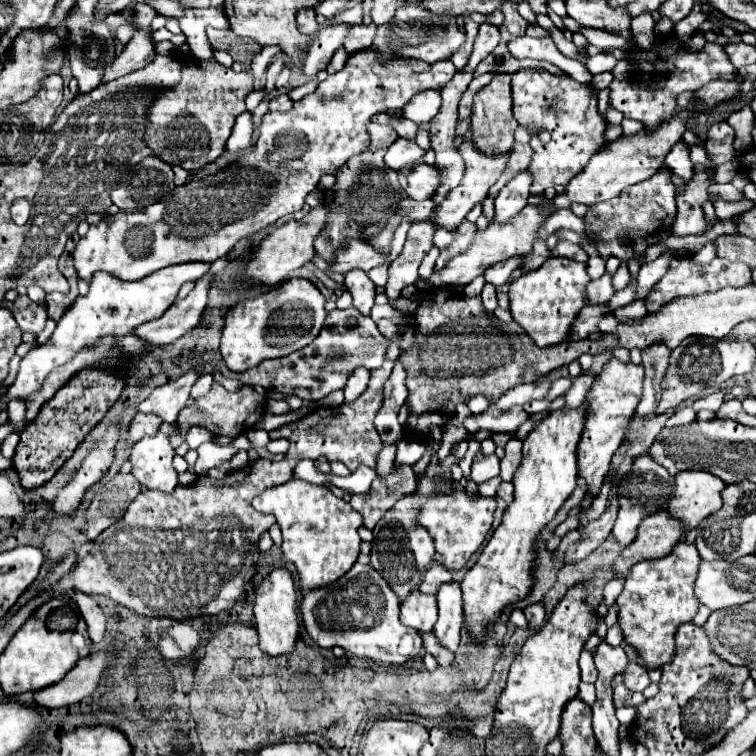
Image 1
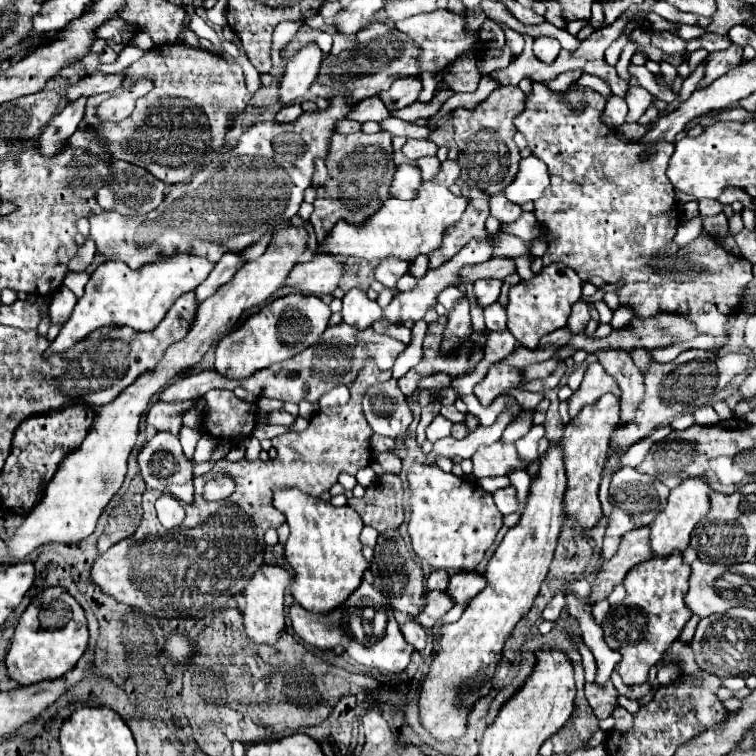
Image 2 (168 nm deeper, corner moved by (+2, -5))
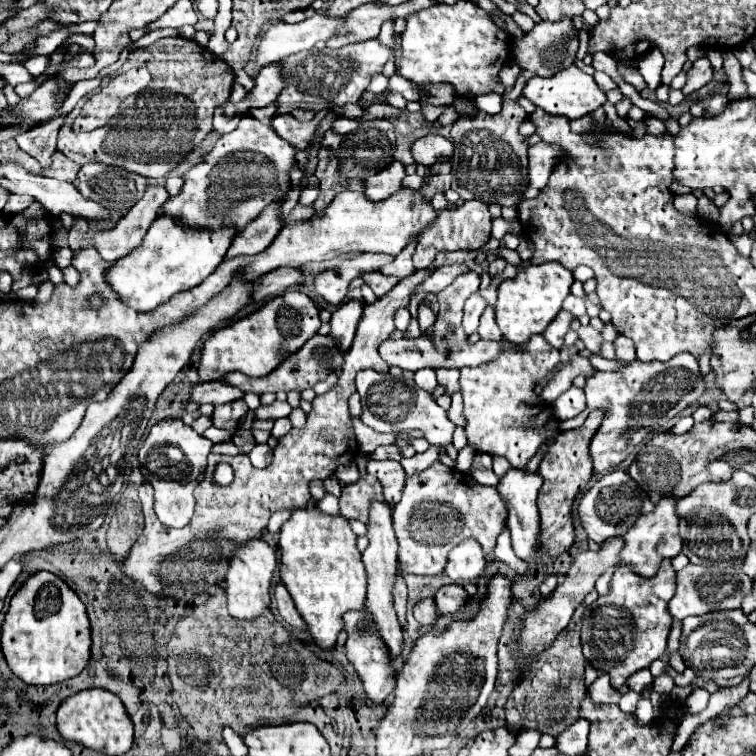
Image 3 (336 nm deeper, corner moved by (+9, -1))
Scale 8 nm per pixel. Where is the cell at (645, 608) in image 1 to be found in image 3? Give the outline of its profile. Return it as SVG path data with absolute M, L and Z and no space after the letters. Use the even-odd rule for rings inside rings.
M669 558L663 560L657 576L653 578L635 574L631 566L619 566L611 580L611 592L607 596L599 596L589 608L589 614L583 616L583 654L597 670L609 674L613 688L621 688L631 674L649 668L653 660L663 656L673 622L667 602L675 594L675 586L677 576Z

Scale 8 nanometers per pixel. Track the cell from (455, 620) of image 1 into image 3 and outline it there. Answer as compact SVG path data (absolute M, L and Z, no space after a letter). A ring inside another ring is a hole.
M463 540L449 552L445 566L447 576L459 578L459 582L473 582L485 570L485 554L475 540Z

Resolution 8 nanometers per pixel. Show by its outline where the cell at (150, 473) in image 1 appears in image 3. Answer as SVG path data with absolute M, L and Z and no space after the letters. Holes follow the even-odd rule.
M161 420L151 426L143 448L139 450L139 462L145 480L153 486L155 492L155 512L165 526L183 528L191 522L195 510L193 490L201 480L201 472L207 468L207 454L211 448L211 440L199 436L191 426L179 420Z

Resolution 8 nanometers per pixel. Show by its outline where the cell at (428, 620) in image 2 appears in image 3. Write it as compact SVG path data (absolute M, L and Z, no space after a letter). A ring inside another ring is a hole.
M447 584L447 586L439 588L439 592L435 594L433 600L435 600L435 608L439 614L451 614L467 600L467 594L461 586Z

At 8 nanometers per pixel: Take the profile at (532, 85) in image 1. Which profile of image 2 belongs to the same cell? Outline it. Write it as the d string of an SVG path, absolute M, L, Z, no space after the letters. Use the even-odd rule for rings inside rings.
M534 82L532 94L526 100L526 110L514 120L514 126L526 136L532 154L542 158L550 172L550 186L546 194L534 202L534 214L544 232L548 232L552 238L546 254L542 256L544 266L564 262L566 266L574 268L582 280L592 276L602 278L606 284L618 284L622 280L624 284L616 292L620 306L630 306L636 320L646 320L660 312L686 314L698 334L716 336L714 350L720 350L722 344L726 344L724 334L728 316L740 308L740 302L730 304L730 298L742 300L744 288L752 282L752 264L742 256L732 256L720 244L714 244L716 238L708 236L708 232L686 246L674 244L680 218L674 200L674 186L666 176L668 160L674 154L674 142L658 142L654 150L646 150L640 142L620 140L600 120L604 104L604 96L590 88L576 86L566 94L560 94L548 90L540 82ZM580 98L584 98L586 106L580 116L574 116L572 106Z

